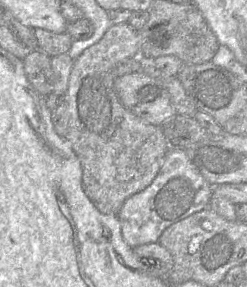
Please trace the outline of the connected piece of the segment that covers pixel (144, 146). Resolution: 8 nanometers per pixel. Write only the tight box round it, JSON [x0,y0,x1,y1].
[63,23,169,215]

